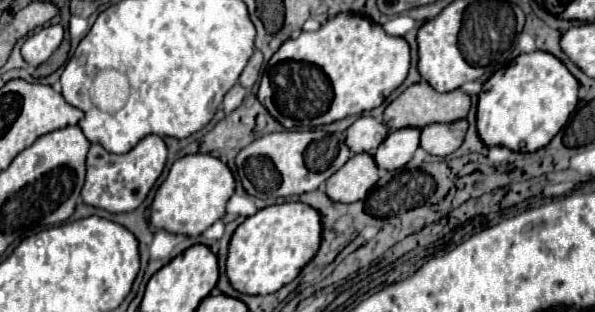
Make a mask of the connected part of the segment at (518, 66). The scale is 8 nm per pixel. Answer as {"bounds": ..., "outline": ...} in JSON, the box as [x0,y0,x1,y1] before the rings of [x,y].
{"bounds":[478,50,578,152],"outline":[[[540,50],[520,54],[484,82],[478,94],[478,136],[488,148],[504,146],[514,152],[536,152],[565,128],[577,105],[578,80],[558,58]]]}

